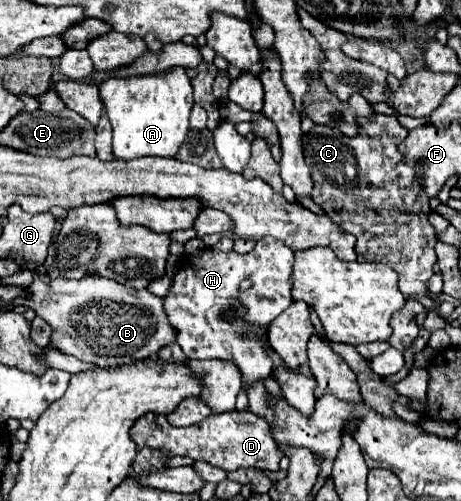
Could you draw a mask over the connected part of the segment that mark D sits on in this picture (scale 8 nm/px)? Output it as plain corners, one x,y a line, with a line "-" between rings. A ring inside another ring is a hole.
230,411
220,415
210,415
202,423
192,427
162,427
164,443
160,449
170,455
192,457
194,461
206,461
210,465
222,467
226,471
236,471
240,467
258,467
268,471
278,471
278,463
284,457
282,449
274,443
266,419
250,411

